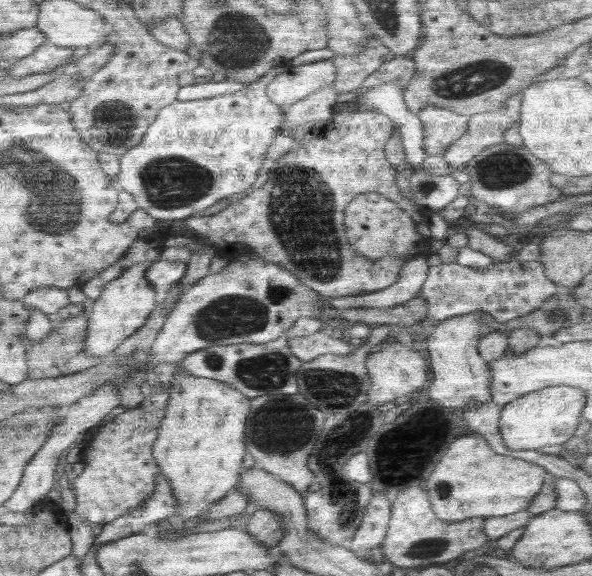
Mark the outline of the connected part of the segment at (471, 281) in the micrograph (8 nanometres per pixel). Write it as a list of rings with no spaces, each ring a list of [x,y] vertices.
[[[514,257],[511,261],[494,263],[487,270],[473,270],[466,266],[456,263],[439,264],[430,266],[423,288],[420,291],[420,297],[428,304],[429,318],[445,320],[462,314],[487,312],[491,314],[498,323],[507,323],[521,316],[537,310],[547,299],[553,295],[569,292],[569,289],[561,284],[556,284],[545,275],[545,268],[538,261],[521,263]]]

